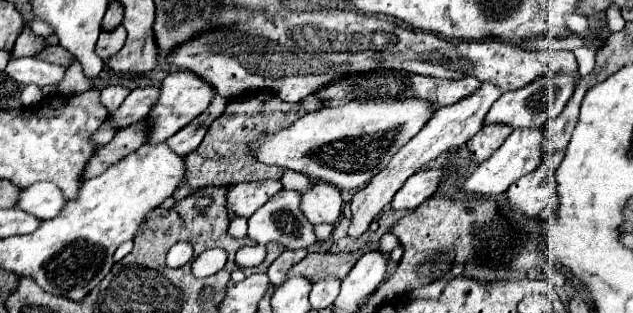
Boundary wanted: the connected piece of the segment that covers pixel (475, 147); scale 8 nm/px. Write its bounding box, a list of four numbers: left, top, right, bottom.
[466,124,512,162]

